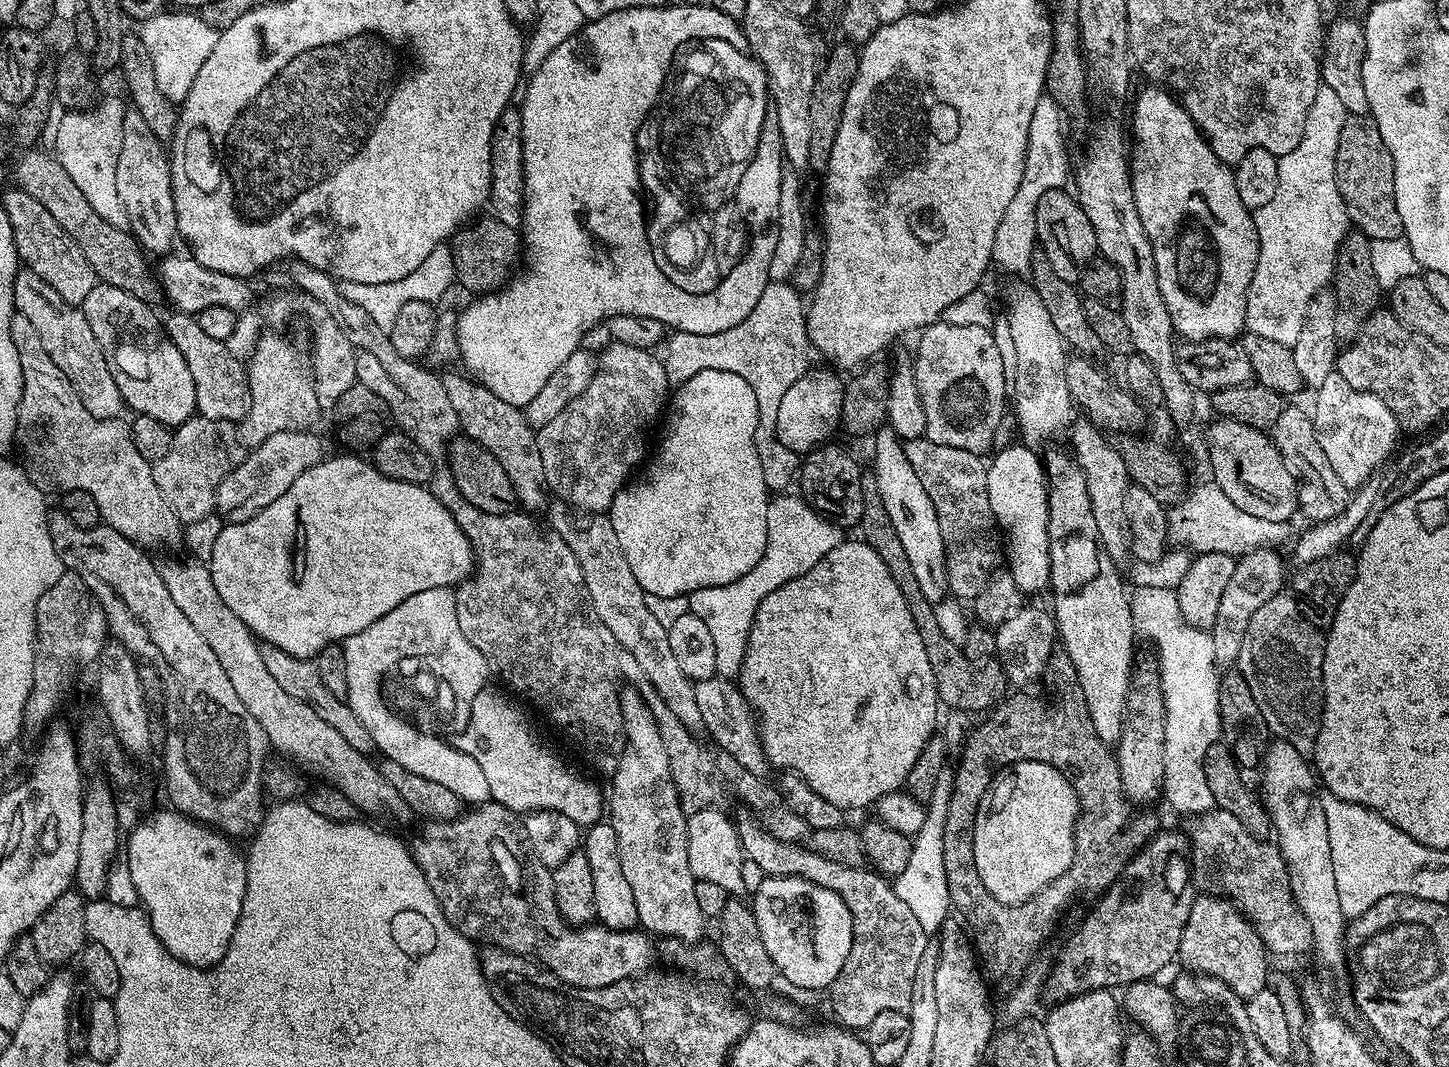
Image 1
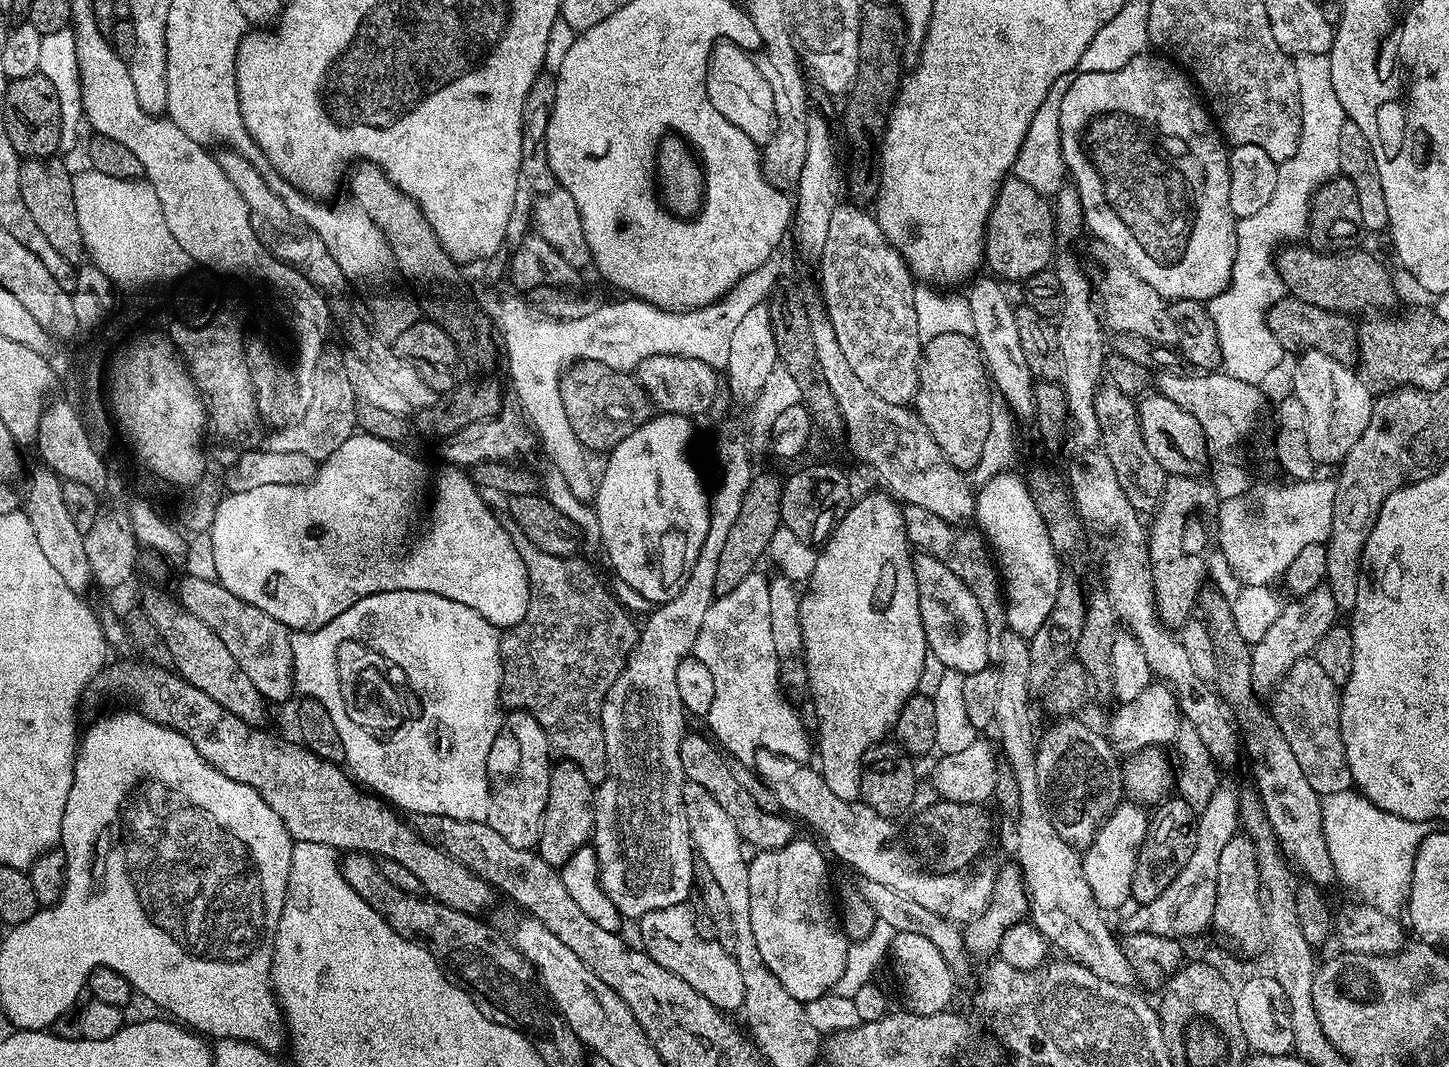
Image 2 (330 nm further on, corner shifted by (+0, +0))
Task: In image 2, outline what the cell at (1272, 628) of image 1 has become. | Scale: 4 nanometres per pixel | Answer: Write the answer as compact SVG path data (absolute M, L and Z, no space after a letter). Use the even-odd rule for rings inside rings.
M1314 658L1302 659L1283 677L1278 691L1275 693L1276 706L1274 723L1282 730L1286 742L1290 742L1290 750L1294 750L1294 758L1298 758L1298 766L1302 766L1302 774L1306 774L1306 782L1314 786L1320 797L1349 791L1353 787L1350 766L1346 762L1346 750L1340 733L1340 694L1341 689L1322 671L1322 666Z

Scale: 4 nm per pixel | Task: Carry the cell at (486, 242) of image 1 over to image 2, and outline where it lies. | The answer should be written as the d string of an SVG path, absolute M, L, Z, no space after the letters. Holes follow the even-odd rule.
M593 360L577 363L568 369L562 380L562 408L563 411L565 408L568 412L576 412L576 416L567 417L570 426L580 441L593 450L611 450L654 415L653 402L635 375L602 366Z

